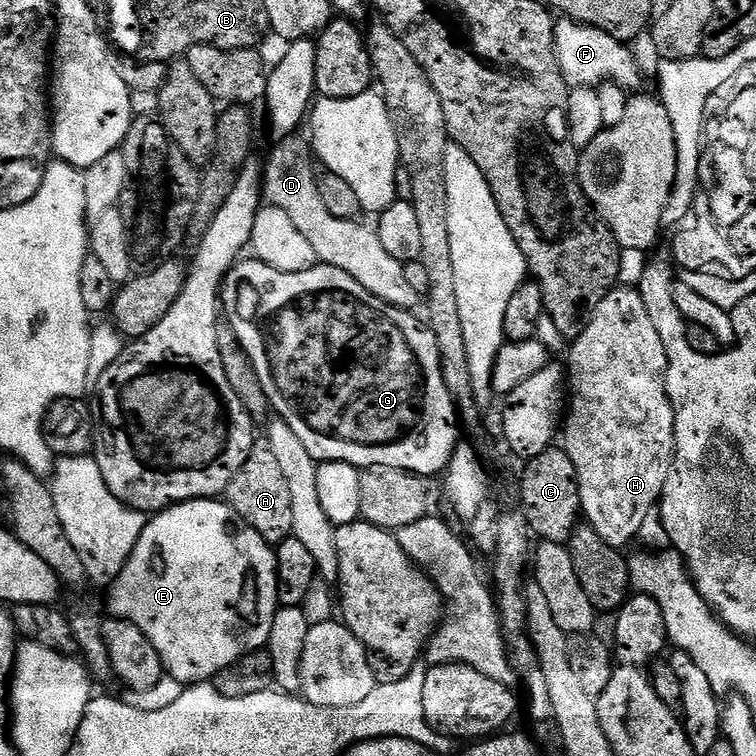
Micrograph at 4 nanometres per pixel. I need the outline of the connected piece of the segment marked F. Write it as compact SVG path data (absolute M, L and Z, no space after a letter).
M560 18L555 21L552 37L556 47L556 61L569 89L591 88L605 82L611 82L617 88L625 90L643 89L640 87L644 84L644 76L640 73L639 62L628 49L631 47L606 34L606 30L598 30L589 24L579 24L577 20Z

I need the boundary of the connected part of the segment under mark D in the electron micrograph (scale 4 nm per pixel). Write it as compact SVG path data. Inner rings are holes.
M293 134L281 139L277 144L280 145L268 156L268 165L265 163L262 168L263 199L271 207L286 210L286 214L290 214L294 226L298 226L300 233L310 241L310 246L314 246L314 254L319 263L329 264L346 274L350 274L350 278L354 278L354 282L358 282L358 286L370 290L370 294L374 294L374 298L382 298L382 302L386 302L390 306L405 310L415 309L415 304L420 304L422 298L418 294L414 294L414 289L410 287L410 282L406 279L405 263L392 258L389 251L380 244L377 229L372 226L367 228L366 225L360 224L361 222L357 222L355 219L336 218L326 210L318 190L318 174L312 169L314 153L311 143L305 137L303 140L300 134Z

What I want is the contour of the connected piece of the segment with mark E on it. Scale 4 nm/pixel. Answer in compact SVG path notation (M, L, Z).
M223 499L188 500L185 504L173 504L171 508L155 513L145 523L142 534L122 570L122 574L118 574L118 578L107 589L107 592L107 615L138 626L138 630L142 630L142 634L146 634L146 638L150 638L150 646L154 646L154 650L158 650L158 658L162 658L162 666L167 675L173 676L185 686L202 684L212 681L218 674L218 670L226 670L226 666L238 662L238 658L251 652L261 651L267 645L271 626L278 609L276 602L276 553L273 545L267 544L262 538L262 534L258 534L258 530L254 530L249 524L239 519L232 511L232 507Z

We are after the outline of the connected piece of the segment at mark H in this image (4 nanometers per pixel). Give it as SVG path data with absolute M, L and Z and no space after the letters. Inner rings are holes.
M623 286L613 288L602 298L592 321L577 340L571 341L570 348L572 353L566 359L570 399L562 420L562 447L570 462L574 462L583 519L598 530L610 546L624 550L659 505L666 478L670 478L672 457L676 454L674 410L666 390L666 350L662 338L658 338L658 330L654 330L654 322L650 322L650 310L646 310L640 291Z

